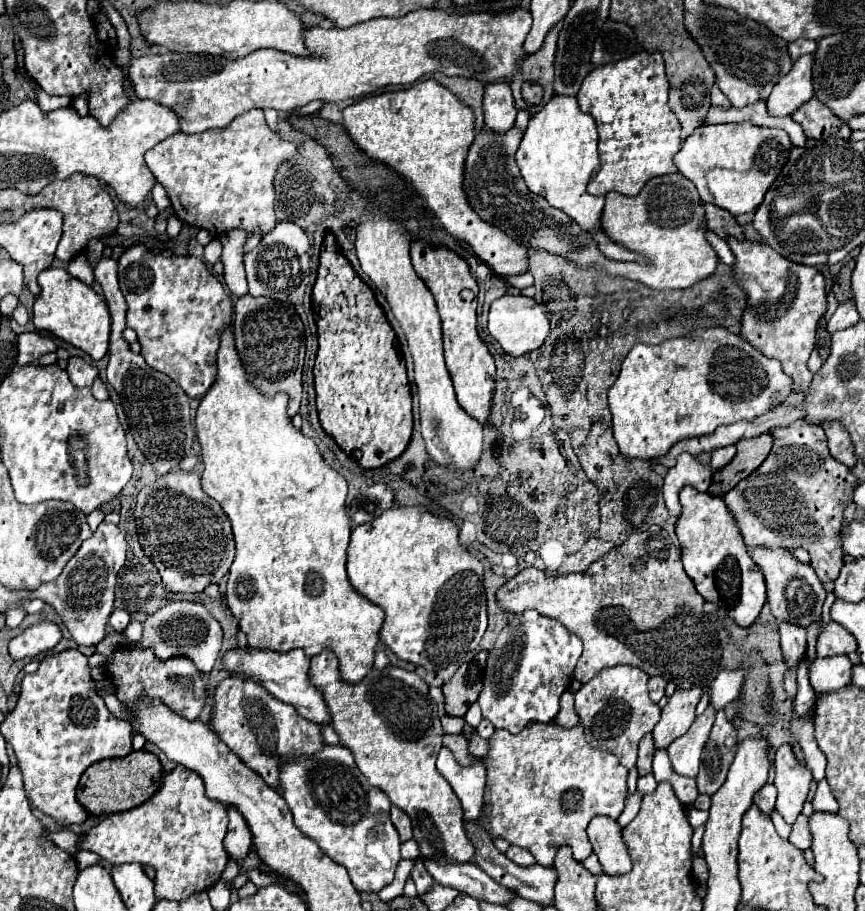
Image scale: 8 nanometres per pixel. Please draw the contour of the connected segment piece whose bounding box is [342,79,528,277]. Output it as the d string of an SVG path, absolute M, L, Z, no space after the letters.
M428 79L410 85L408 89L398 89L398 91L386 91L382 95L368 95L350 107L342 111L342 125L348 133L348 137L358 145L362 153L366 153L374 161L382 161L384 165L396 169L400 175L412 181L416 191L424 197L436 219L442 223L442 227L456 239L466 241L474 253L492 267L492 271L500 277L510 277L510 275L522 275L528 271L528 257L526 249L512 241L504 231L500 231L494 225L488 225L482 221L472 207L466 201L466 195L462 191L462 169L464 169L464 159L470 143L474 141L474 115L470 107L462 105L456 95L452 95L446 87L442 87L438 81Z

